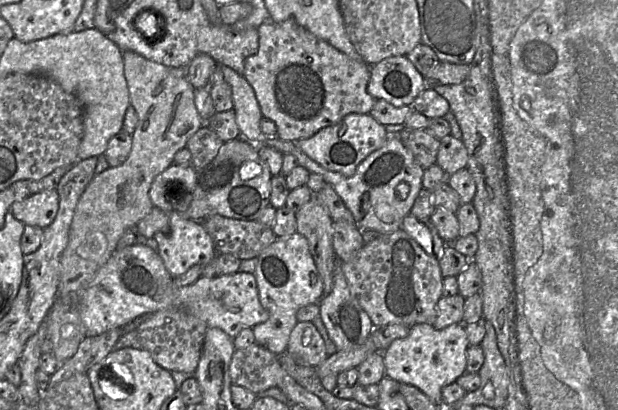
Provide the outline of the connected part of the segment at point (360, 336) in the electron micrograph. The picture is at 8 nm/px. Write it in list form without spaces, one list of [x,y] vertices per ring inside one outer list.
[[[336,256],[333,289],[319,302],[320,316],[338,351],[362,345],[375,326],[352,295]]]

